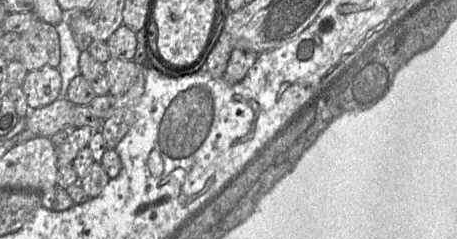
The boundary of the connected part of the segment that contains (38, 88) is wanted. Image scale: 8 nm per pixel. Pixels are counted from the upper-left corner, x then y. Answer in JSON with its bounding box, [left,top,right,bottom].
[21,66,61,111]

